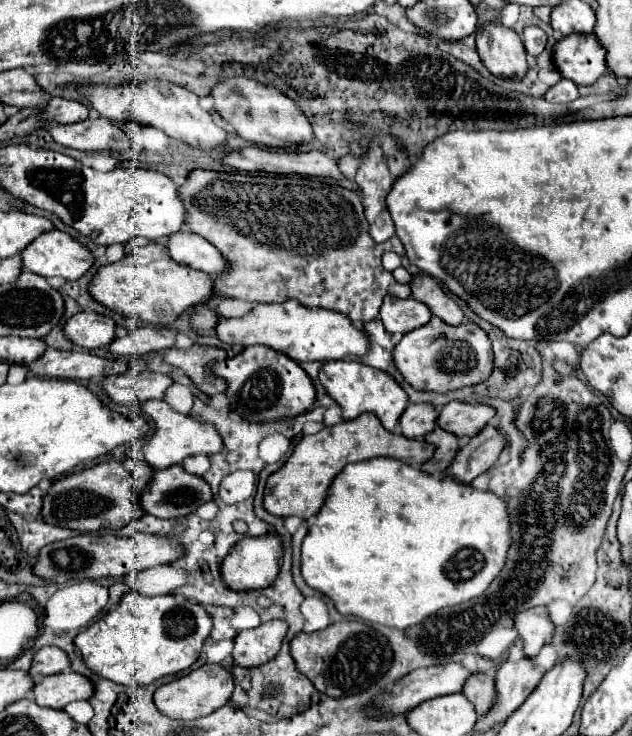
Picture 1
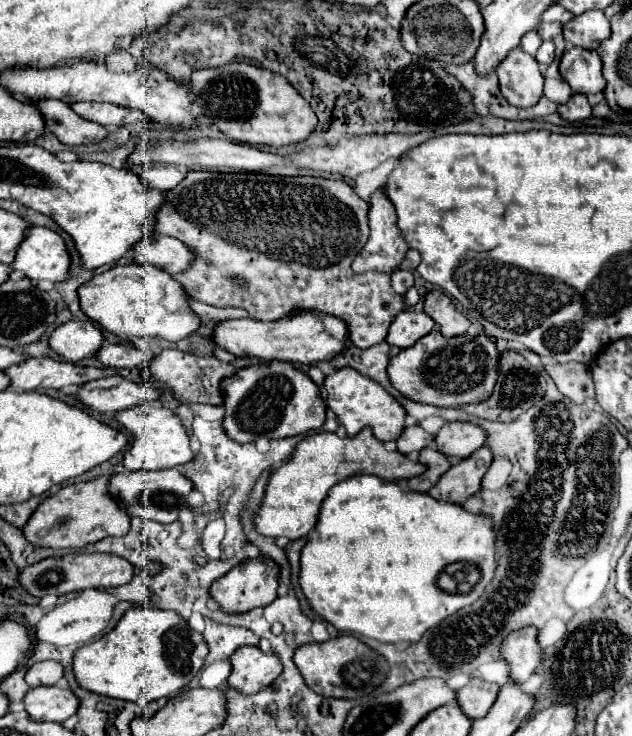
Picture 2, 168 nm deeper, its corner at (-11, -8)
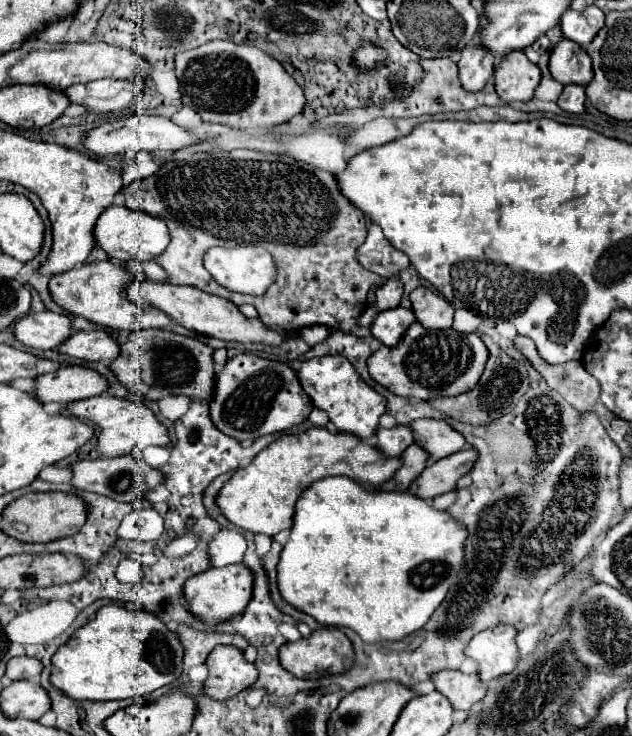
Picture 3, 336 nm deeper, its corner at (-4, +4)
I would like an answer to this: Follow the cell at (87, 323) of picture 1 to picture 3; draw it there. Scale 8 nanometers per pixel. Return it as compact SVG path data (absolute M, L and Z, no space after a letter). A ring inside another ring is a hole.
M39 312L39 314L27 314L25 318L15 322L15 336L25 346L31 348L59 348L73 332L71 318L57 312Z

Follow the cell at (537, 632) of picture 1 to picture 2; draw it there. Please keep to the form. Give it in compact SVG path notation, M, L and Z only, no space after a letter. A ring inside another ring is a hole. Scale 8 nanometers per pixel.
M526 626L506 636L502 640L498 658L502 658L510 666L510 682L526 682L530 674L534 674L534 670L540 666L542 658L542 650L536 642L536 628Z

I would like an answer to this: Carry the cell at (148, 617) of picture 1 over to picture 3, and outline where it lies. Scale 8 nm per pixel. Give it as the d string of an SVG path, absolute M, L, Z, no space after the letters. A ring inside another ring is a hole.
M109 604L103 606L93 620L89 620L83 628L79 628L73 638L63 644L55 656L53 666L59 670L51 676L51 682L61 688L67 696L75 700L125 700L149 694L157 688L173 684L183 672L183 656L185 648L179 640L179 634L169 630L167 624L153 612L131 612L125 606Z

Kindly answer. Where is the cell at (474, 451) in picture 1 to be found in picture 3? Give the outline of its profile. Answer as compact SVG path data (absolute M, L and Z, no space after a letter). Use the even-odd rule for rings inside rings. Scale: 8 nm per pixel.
M465 446L463 450L451 456L431 462L421 472L421 476L417 476L417 480L411 484L411 492L425 500L451 492L457 488L457 480L471 472L475 460L477 460L477 450Z

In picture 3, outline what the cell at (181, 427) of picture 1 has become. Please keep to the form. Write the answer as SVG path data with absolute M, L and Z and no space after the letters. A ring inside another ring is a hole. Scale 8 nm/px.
M107 394L107 396L95 396L95 398L73 402L69 406L69 410L73 416L77 416L85 422L93 422L95 426L101 428L101 434L97 438L99 440L97 450L105 458L117 458L117 456L131 454L135 446L167 446L171 442L167 426L163 422L159 422L157 416L147 406L137 404L133 400L115 398L115 396Z

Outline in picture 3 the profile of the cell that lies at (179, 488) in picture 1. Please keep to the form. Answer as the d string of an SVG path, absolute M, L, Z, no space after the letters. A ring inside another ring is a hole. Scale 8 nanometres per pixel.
M119 456L119 458L97 458L97 460L81 460L75 462L73 466L73 486L77 490L85 492L95 492L109 496L119 502L135 502L143 498L143 492L157 488L159 484L165 482L165 476L149 464L135 462L133 456Z

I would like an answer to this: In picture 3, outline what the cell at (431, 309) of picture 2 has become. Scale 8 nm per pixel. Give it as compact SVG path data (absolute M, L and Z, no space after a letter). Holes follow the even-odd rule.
M417 286L409 294L409 298L413 302L417 320L421 320L421 324L425 324L425 328L435 328L435 330L451 328L455 308L443 296L439 296L431 288Z

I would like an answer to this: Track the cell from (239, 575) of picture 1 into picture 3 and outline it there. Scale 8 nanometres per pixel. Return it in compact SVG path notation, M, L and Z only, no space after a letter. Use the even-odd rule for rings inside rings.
M231 564L225 568L209 568L185 582L185 598L189 602L189 610L199 616L205 624L219 624L239 614L249 604L249 596L253 592L253 572L245 568L245 564Z

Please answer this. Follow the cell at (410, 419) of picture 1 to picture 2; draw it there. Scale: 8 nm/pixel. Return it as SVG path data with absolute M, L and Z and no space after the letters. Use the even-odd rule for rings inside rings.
M412 426L412 428L404 428L404 432L400 434L400 438L396 440L398 452L404 456L414 456L416 452L420 452L426 446L432 446L434 436L424 432L422 426Z

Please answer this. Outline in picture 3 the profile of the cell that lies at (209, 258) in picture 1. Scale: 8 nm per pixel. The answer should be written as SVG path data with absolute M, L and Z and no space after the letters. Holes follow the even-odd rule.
M111 206L99 216L95 224L95 240L97 240L97 246L101 246L111 258L119 258L123 262L155 260L161 252L165 252L169 244L169 232L167 232L165 220L161 218L153 218L123 206Z

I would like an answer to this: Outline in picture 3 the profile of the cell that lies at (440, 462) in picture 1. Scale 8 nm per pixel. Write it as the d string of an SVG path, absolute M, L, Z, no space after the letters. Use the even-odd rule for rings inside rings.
M411 444L401 454L401 460L403 460L403 466L395 472L395 476L389 482L379 486L381 490L401 490L401 492L407 490L409 484L419 476L419 472L425 470L425 466L429 462L429 454L421 446Z

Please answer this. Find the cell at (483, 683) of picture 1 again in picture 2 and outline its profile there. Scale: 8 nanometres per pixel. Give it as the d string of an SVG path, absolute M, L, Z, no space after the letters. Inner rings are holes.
M472 678L464 688L456 692L456 704L470 720L476 720L486 716L498 696L498 690L498 684L486 682L482 678Z

